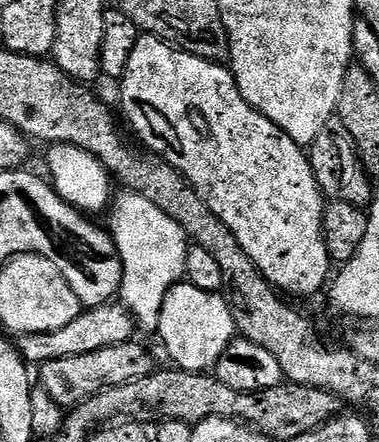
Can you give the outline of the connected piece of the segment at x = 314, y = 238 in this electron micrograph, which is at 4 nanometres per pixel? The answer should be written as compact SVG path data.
M143 33L137 45L133 45L121 86L123 111L139 134L138 142L187 178L201 201L241 241L241 249L249 253L253 265L257 265L272 287L292 297L315 295L328 286L333 264L323 240L325 196L317 185L317 177L313 177L311 160L300 144L244 101L230 70L222 62L191 55L155 35Z

